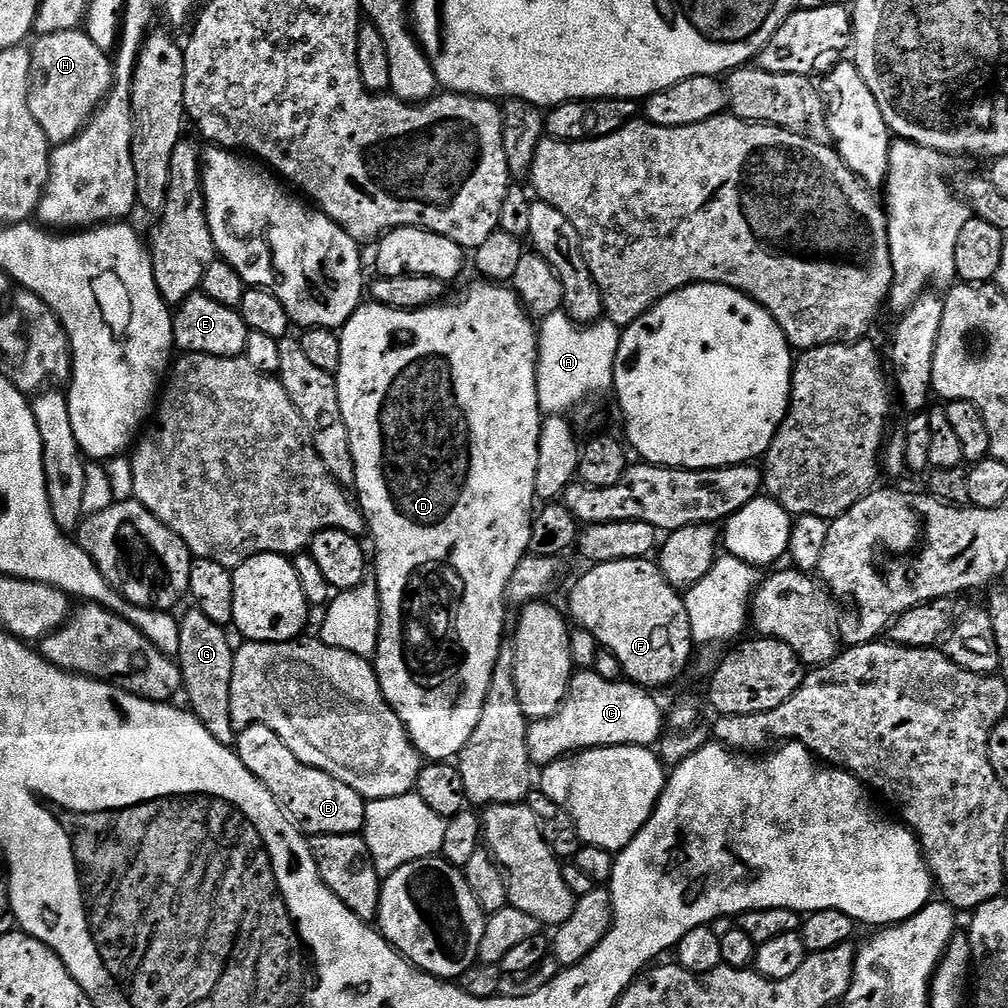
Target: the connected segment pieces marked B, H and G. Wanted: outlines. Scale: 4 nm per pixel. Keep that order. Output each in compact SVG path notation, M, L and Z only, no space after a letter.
M264 724L241 727L235 751L240 753L244 765L271 790L281 805L290 813L291 819L309 837L333 836L359 833L364 826L366 801L351 786L332 777L329 773L299 761L290 746L278 733Z
M84 30L55 32L40 36L37 41L30 48L32 69L28 101L49 145L65 144L82 131L93 112L112 91L114 64L109 53L96 46Z
M197 608L181 619L178 663L183 670L186 694L190 696L189 704L196 716L218 737L226 736L232 730L231 686L234 666L235 647L231 644L227 629L210 619L206 613Z

